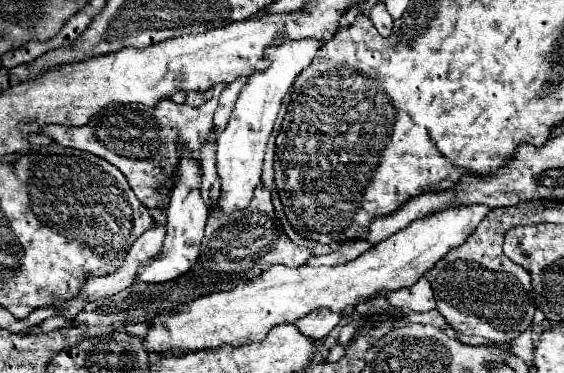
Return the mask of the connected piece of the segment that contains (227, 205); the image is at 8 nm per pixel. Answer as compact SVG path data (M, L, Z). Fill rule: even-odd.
M280 33L280 37L276 37L276 41L268 47L268 53L264 53L264 57L268 57L270 63L268 69L264 69L264 73L252 73L252 77L248 77L248 83L242 87L232 117L218 137L218 151L216 151L216 167L222 183L218 205L224 213L244 209L250 203L252 191L260 183L264 149L272 133L276 115L280 111L282 97L288 93L294 79L312 63L314 55L322 45L324 43L316 39L288 41L288 37Z

